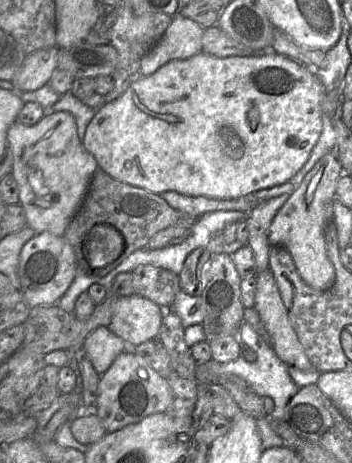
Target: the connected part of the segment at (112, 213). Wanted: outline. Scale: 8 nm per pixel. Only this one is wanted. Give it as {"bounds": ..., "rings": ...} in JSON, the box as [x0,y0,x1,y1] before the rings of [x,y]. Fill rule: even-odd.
{"bounds":[63,167,197,277],"rings":[[[98,167],[91,179],[83,204],[68,224],[63,237],[71,245],[80,269],[87,275],[104,277],[130,254],[146,248],[149,240],[158,232],[170,226],[192,228],[197,219],[172,208],[161,195],[120,182]],[[96,224],[112,225],[122,234],[125,242],[123,253],[114,262],[101,268],[90,267],[83,252],[83,242]]]}

